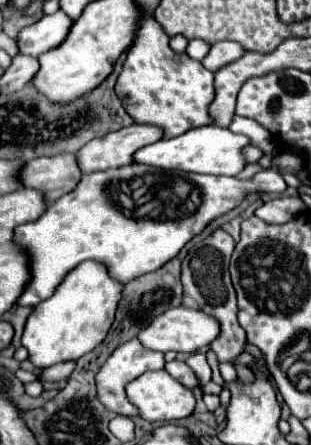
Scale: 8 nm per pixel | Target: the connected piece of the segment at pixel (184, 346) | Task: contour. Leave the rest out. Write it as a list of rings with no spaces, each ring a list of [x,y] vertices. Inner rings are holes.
[[[175,307],[169,309],[165,313],[161,313],[159,317],[153,319],[153,323],[149,327],[145,327],[145,331],[141,331],[139,341],[151,349],[151,351],[177,351],[177,353],[195,353],[199,349],[207,349],[213,339],[217,339],[221,333],[219,329],[219,321],[199,309],[189,309],[189,307]]]

